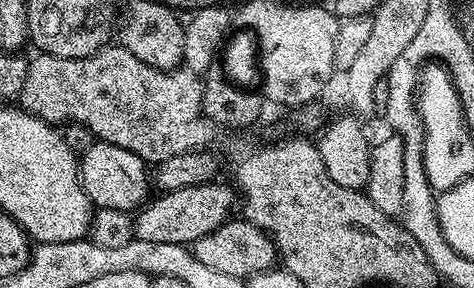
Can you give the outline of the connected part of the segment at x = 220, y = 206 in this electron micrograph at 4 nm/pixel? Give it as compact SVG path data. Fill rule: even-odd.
M211 180L192 188L180 188L167 194L159 193L154 197L133 215L133 237L153 240L155 244L190 246L200 240L200 236L216 232L216 228L220 228L231 217L230 209L233 206L235 209L236 206L235 187L225 186L222 180Z

